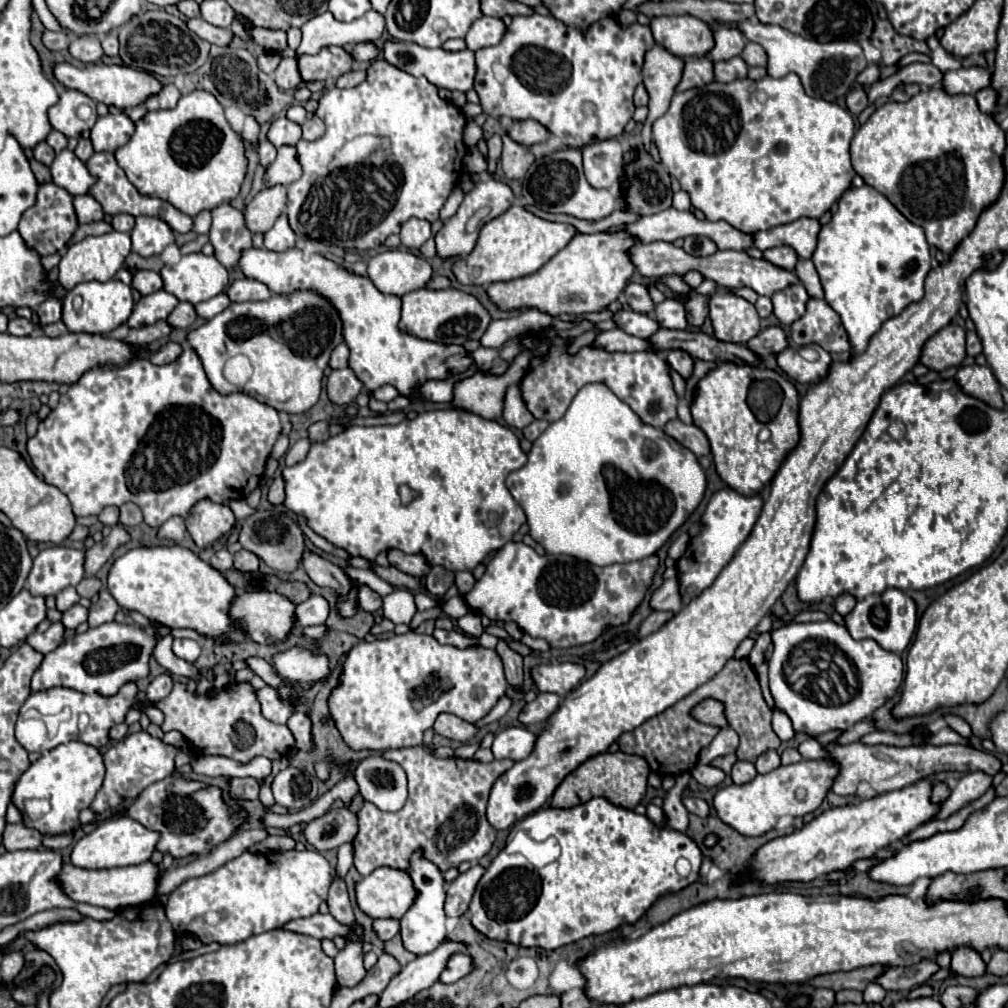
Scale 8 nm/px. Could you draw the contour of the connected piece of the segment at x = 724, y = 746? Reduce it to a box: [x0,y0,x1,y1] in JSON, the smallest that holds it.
[700,727,738,763]

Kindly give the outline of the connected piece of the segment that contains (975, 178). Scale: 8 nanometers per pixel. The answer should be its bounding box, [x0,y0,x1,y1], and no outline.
[850,87,1006,255]

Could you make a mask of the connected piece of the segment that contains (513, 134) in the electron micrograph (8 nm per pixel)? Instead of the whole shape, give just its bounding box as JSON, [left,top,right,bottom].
[508,119,548,147]

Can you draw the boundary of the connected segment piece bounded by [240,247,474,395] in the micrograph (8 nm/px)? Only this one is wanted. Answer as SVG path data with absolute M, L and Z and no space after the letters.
M252 247L242 253L240 267L246 277L266 283L272 293L290 295L290 291L308 289L318 291L318 295L324 299L330 299L338 315L342 315L342 335L350 349L348 367L356 373L366 391L392 385L400 395L406 395L406 391L410 391L414 383L422 383L422 379L442 379L446 371L466 371L466 367L474 363L464 347L426 343L426 339L414 339L414 335L406 335L406 331L398 327L402 313L400 297L380 293L368 277L360 277L318 253L306 255L300 249L274 253Z

